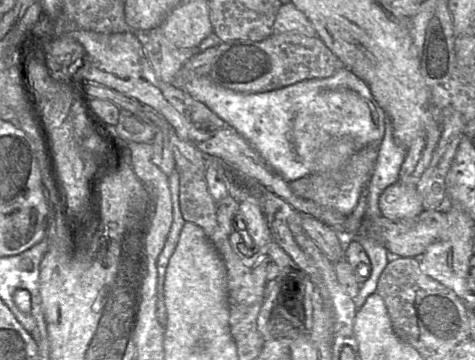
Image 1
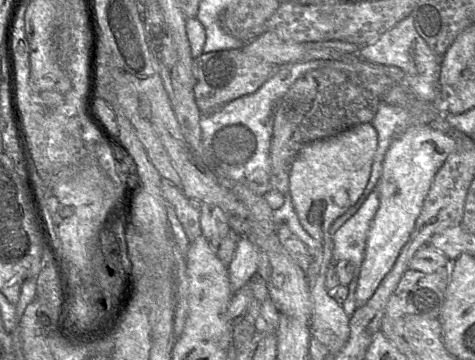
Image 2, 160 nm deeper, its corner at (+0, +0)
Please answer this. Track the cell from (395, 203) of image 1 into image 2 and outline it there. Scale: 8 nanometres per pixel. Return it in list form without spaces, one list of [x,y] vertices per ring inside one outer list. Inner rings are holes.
[[[424,125],[408,128],[391,143],[377,182],[379,206],[368,232],[364,258],[358,272],[355,291],[357,308],[365,305],[392,268],[413,231],[437,171],[455,146],[453,136]]]

